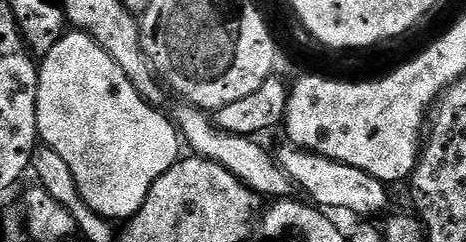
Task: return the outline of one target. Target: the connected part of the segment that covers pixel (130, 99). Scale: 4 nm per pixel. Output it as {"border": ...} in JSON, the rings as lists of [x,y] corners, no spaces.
{"border":[[[68,30],[57,41],[57,45],[53,45],[53,49],[49,49],[49,53],[42,56],[38,68],[37,129],[39,130],[39,138],[42,146],[53,149],[60,157],[65,157],[65,165],[69,165],[69,173],[73,173],[73,181],[77,181],[77,189],[81,193],[85,205],[89,205],[89,209],[93,209],[101,217],[112,221],[120,221],[119,219],[130,221],[141,209],[141,205],[145,205],[145,197],[149,197],[149,189],[153,189],[157,177],[164,175],[181,158],[181,152],[179,152],[179,147],[181,148],[181,136],[174,122],[168,116],[166,119],[159,112],[159,109],[156,109],[146,99],[143,99],[141,93],[137,93],[133,81],[129,81],[129,77],[125,77],[121,65],[117,65],[117,61],[113,61],[113,57],[109,57],[109,53],[105,53],[105,49],[101,49],[101,45],[97,45],[97,41],[93,36],[87,35],[83,31]]]}

